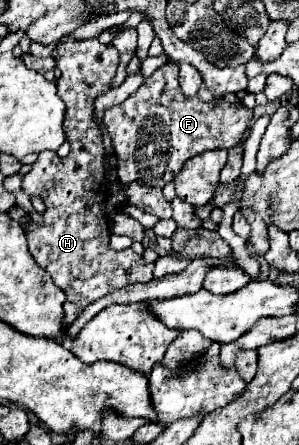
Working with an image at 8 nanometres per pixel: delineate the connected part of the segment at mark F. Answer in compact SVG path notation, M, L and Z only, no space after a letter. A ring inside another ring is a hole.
M178 63L162 66L149 78L122 104L108 108L102 118L112 138L112 146L118 158L118 178L122 184L138 182L142 186L164 188L168 182L172 182L180 174L180 168L184 168L186 160L190 160L198 152L234 148L240 142L242 132L252 126L254 112L248 108L242 108L240 104L188 100L181 92Z

